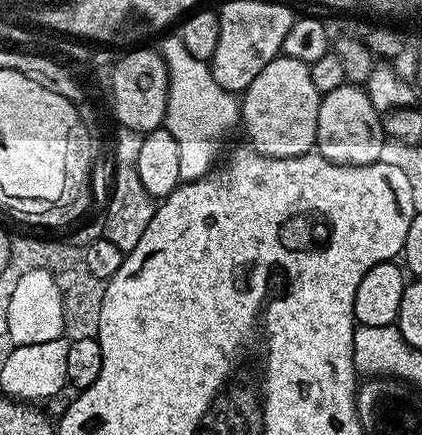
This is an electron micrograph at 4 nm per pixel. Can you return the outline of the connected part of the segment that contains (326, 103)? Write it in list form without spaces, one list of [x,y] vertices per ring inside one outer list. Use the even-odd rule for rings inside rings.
[[[341,84],[336,90],[325,93],[318,101],[318,155],[334,164],[377,164],[384,139],[381,120],[369,101],[365,87]]]

